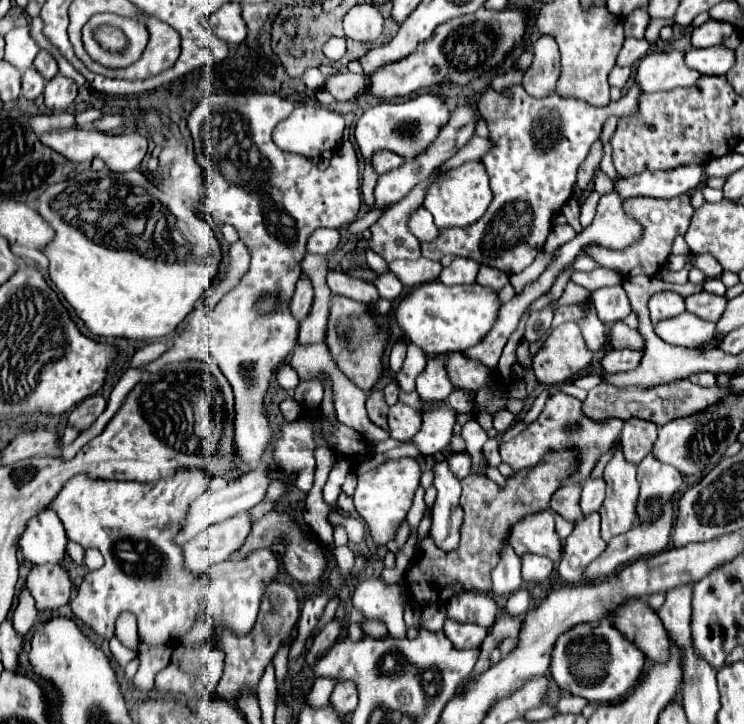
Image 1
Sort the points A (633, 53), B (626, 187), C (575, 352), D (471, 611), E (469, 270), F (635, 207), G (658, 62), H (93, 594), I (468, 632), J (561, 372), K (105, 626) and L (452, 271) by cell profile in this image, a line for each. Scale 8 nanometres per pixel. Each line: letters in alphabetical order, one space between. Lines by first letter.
A
B
C J
D
E L
F
G
H K
I

